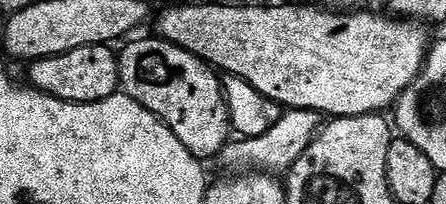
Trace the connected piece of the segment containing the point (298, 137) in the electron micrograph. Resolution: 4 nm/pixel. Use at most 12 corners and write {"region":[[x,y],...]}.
{"region":[[285,108],[257,137],[218,154],[232,175],[280,175],[321,128],[314,110]]}

